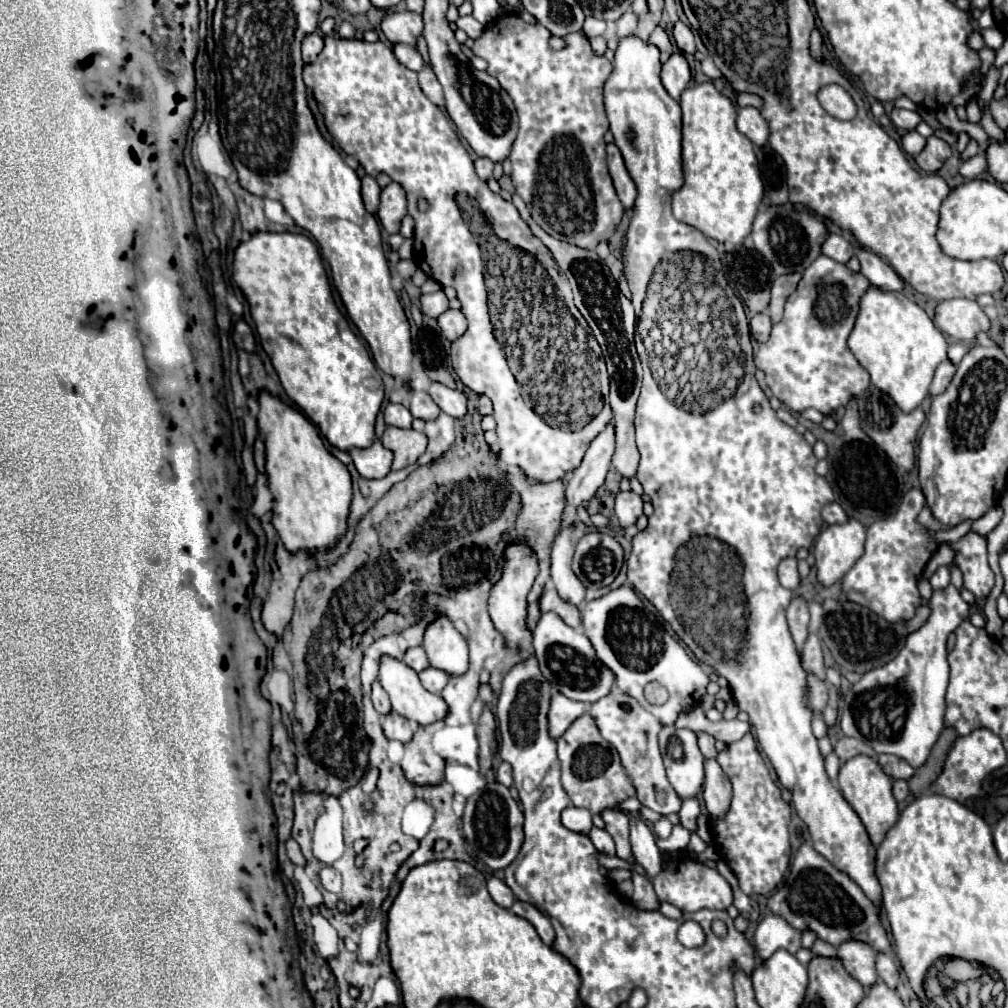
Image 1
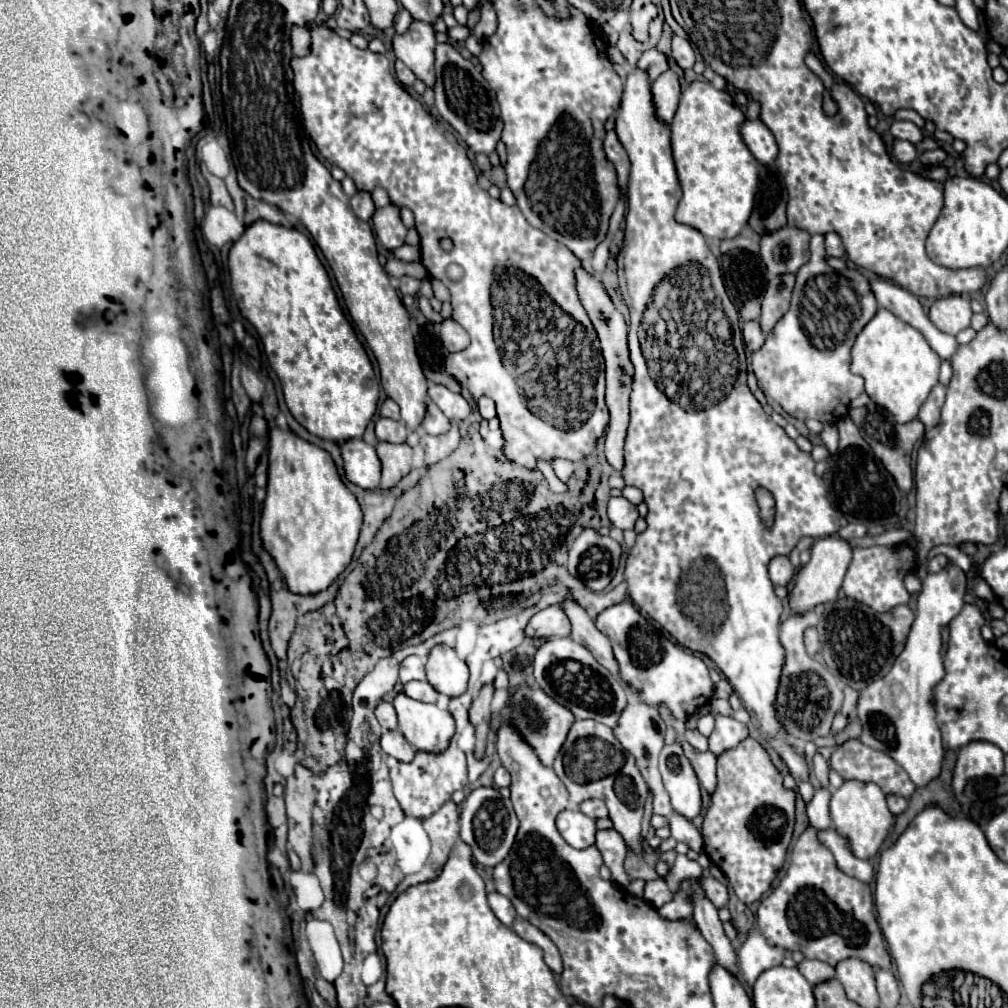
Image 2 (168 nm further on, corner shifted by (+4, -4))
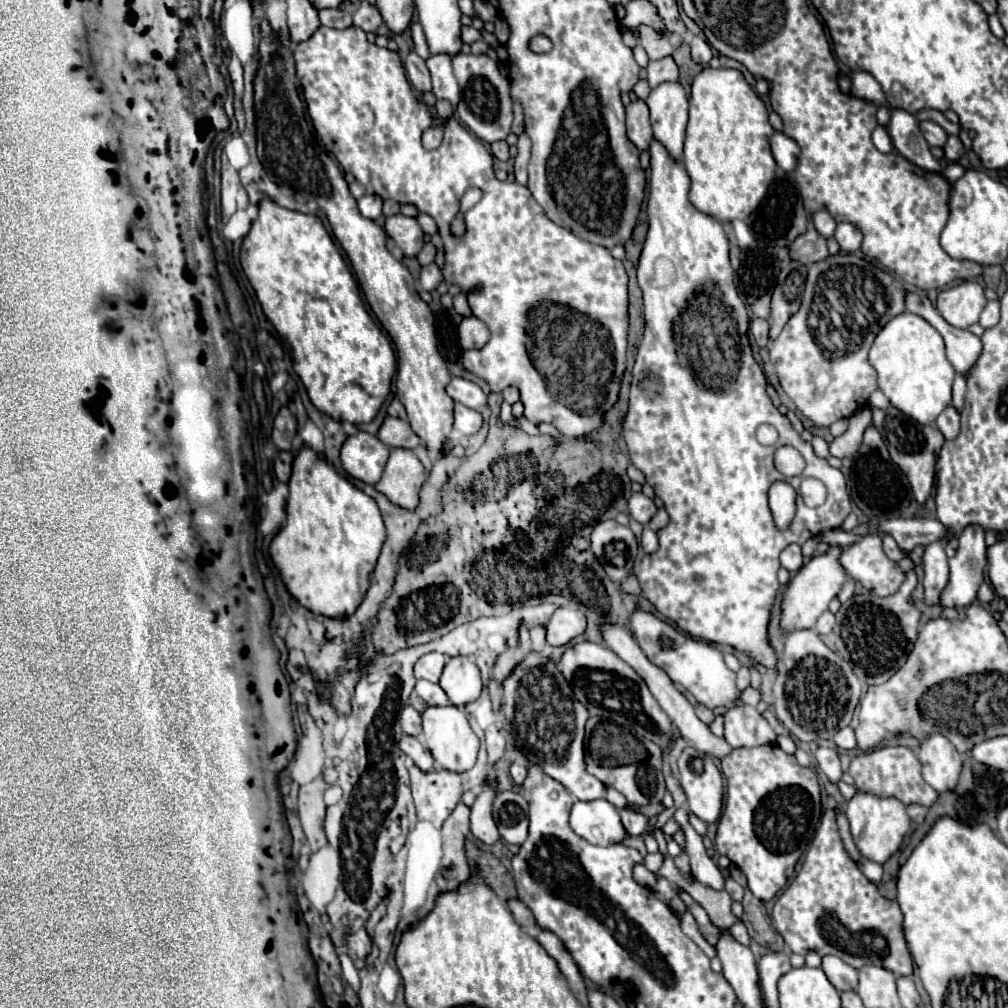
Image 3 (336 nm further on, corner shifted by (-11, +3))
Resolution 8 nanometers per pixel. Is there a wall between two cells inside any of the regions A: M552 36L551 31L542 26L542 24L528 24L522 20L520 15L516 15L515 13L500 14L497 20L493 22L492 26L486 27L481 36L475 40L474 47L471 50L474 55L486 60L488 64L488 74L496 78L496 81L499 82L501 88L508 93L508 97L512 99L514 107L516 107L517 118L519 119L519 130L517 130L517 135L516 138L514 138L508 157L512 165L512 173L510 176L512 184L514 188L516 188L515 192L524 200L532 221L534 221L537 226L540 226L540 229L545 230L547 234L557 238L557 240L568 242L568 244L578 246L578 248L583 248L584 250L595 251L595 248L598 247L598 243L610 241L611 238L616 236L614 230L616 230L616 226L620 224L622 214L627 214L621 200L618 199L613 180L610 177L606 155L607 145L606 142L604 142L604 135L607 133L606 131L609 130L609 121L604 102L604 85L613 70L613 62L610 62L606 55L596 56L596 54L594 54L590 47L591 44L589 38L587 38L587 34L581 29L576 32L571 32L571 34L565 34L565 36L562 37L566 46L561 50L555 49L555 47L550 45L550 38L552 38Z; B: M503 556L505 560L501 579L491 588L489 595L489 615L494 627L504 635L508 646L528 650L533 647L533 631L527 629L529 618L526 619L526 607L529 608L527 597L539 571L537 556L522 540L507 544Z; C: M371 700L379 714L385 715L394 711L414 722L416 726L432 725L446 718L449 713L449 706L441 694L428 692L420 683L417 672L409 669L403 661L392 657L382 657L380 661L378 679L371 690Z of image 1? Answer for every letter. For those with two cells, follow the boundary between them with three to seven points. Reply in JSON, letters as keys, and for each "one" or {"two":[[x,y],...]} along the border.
{"A":"one","B":"one","C":{"two":[[378,680],[389,697],[393,710]]}}

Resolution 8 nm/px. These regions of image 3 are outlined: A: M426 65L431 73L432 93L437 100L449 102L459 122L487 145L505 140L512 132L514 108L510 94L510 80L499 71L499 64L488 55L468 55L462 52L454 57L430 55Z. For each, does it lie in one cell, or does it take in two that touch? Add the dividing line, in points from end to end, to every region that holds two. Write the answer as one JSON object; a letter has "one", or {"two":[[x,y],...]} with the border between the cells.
{"A":{"two":[[452,57],[452,70],[459,87],[459,100],[455,110]]}}

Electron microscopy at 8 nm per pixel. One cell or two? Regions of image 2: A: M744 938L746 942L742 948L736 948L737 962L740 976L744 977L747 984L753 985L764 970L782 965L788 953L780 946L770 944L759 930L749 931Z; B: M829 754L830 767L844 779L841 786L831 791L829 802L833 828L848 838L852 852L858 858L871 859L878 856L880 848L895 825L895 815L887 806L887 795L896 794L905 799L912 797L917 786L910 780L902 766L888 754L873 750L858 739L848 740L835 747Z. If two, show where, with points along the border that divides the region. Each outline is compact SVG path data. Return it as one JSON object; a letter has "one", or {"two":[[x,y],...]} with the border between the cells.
{"A":"one","B":{"two":[[844,780],[859,779],[861,781],[873,781],[886,795]]}}

